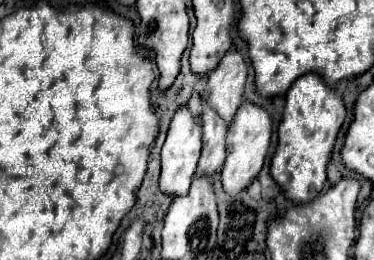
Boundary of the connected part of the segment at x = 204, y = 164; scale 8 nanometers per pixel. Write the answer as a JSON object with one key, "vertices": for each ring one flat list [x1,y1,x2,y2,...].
{"vertices":[[208,103,204,105,204,115,202,115,202,157,198,161,198,169,196,175,208,175,212,177,214,173,220,173,224,167,224,159,226,159,226,149,224,149,224,141,226,141,226,131,228,125,216,115,216,111,212,111,208,107]]}

